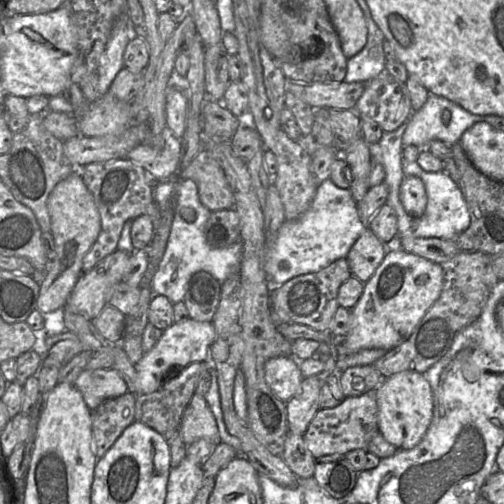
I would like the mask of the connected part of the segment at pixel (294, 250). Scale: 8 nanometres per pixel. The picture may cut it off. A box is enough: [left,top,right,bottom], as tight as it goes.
[263,178,367,287]

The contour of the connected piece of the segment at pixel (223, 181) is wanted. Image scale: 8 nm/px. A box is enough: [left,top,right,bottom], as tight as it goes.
[179,150,235,212]

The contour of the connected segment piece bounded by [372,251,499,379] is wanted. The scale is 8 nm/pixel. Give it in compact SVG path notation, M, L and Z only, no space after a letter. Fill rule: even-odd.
M461 251L451 260L441 263L441 267L444 282L439 298L405 342L372 364L383 379L406 370L424 374L447 353L455 335L479 318L493 287L499 282L492 268L491 256L480 251Z

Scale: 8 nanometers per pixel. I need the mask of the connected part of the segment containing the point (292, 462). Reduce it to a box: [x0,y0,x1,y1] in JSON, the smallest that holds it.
[282,432,316,479]

